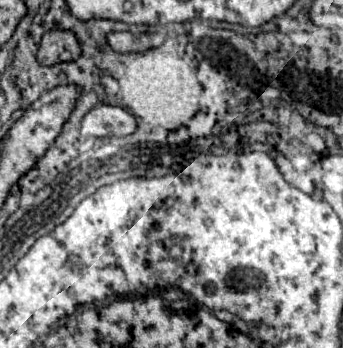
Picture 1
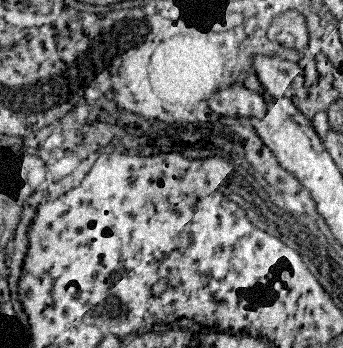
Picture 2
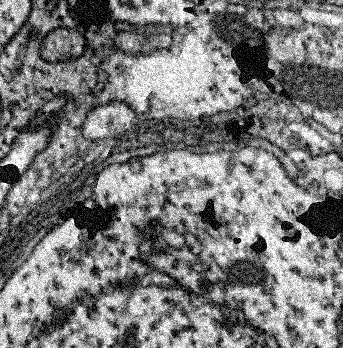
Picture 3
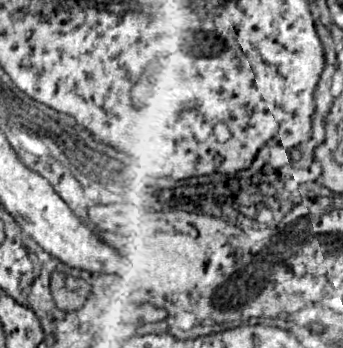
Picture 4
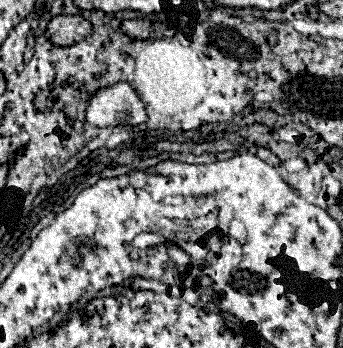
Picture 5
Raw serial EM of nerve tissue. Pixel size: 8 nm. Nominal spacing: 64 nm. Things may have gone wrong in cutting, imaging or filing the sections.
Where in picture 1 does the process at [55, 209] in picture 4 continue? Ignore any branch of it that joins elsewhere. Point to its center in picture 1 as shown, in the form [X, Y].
[29, 138]

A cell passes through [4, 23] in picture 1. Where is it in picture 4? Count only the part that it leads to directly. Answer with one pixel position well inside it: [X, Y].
[24, 333]

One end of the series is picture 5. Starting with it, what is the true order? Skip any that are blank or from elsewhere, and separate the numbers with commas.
5, 3, 1, 2, 4

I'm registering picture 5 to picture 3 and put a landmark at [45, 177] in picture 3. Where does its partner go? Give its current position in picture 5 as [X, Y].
[50, 165]

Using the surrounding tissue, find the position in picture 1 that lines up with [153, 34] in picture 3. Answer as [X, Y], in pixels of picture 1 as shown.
[149, 32]

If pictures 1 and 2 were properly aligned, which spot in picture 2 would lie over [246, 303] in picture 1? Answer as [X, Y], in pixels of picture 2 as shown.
[93, 325]

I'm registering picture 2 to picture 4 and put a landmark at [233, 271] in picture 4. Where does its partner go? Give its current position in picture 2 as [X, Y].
[122, 59]

